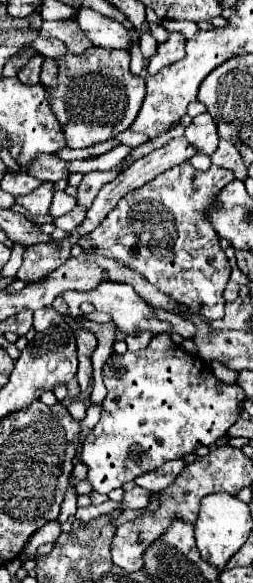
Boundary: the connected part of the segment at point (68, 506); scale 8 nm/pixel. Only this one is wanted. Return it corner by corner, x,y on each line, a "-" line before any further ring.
69,486
67,494
65,494
65,500
63,500
63,506
61,506
61,514
59,514
59,518
57,518
61,524
63,524
63,522
67,522
67,520
69,520
69,516
73,516
73,514
75,514
75,510
77,510
77,506
75,506
75,498
77,498
75,488
73,488
73,486

